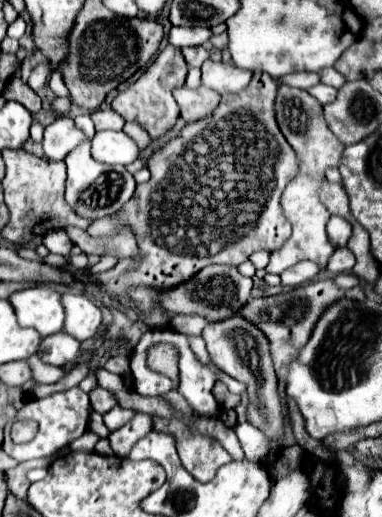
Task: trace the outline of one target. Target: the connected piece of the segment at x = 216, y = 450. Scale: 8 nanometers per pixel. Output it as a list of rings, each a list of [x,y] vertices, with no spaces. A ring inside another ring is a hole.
[[[168,422],[166,432],[172,432],[178,440],[178,456],[182,460],[182,466],[200,482],[208,482],[216,476],[216,472],[232,462],[232,456],[212,438],[192,434],[186,424]]]

